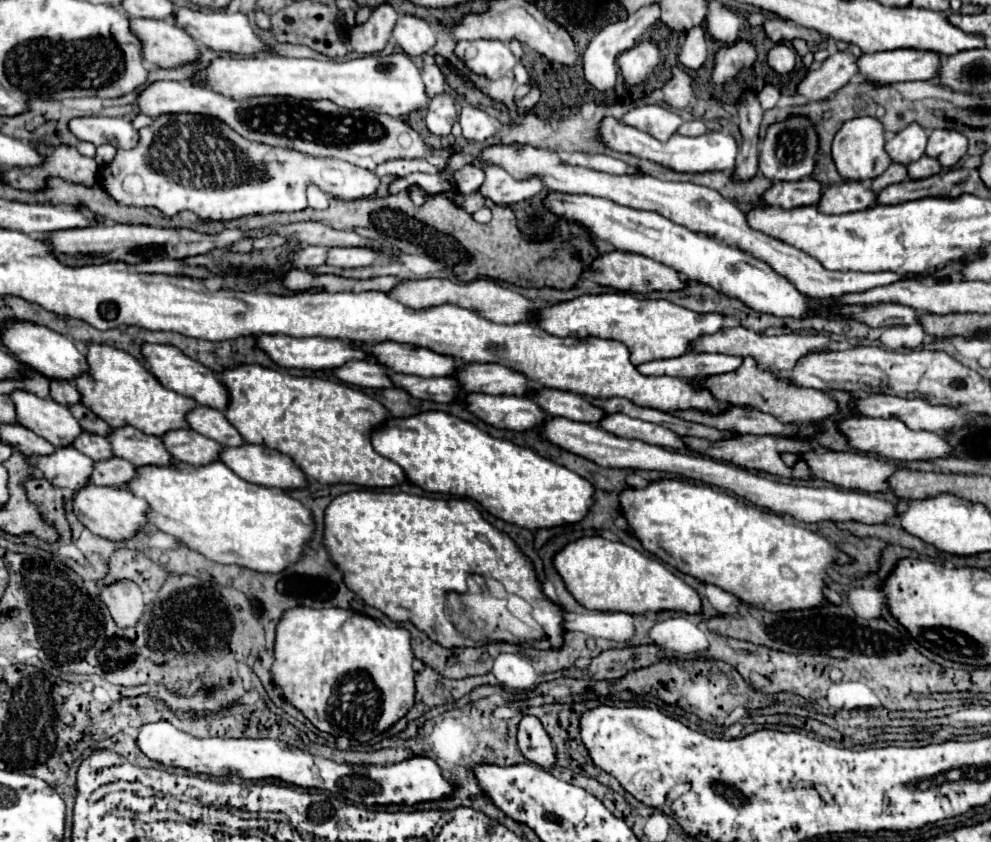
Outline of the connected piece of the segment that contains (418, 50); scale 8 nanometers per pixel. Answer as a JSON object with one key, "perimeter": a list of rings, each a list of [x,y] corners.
{"perimeter":[[[402,14],[398,18],[392,36],[396,38],[400,48],[410,58],[422,56],[424,52],[428,52],[436,44],[434,28],[428,22],[416,18],[416,16],[408,16],[408,14]]]}

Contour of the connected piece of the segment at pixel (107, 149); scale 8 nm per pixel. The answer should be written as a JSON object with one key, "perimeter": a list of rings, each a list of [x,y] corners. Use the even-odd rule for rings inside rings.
{"perimeter":[[[102,144],[102,146],[98,146],[98,150],[96,150],[96,162],[102,166],[102,164],[110,164],[112,160],[114,160],[114,156],[116,156],[116,148],[112,146],[112,144]]]}

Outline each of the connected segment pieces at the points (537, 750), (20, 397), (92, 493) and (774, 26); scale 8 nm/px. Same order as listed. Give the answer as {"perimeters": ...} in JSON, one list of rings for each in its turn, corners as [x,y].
{"perimeters":[[[[524,716],[518,726],[518,748],[522,756],[542,768],[556,764],[554,746],[536,716]]],[[[14,390],[10,400],[16,408],[16,420],[48,440],[52,446],[70,446],[82,432],[70,410],[52,398],[38,398],[26,390]]],[[[86,484],[84,488],[76,490],[72,506],[74,506],[78,520],[90,532],[94,532],[102,538],[108,538],[108,540],[132,538],[134,532],[142,524],[148,524],[148,520],[146,520],[148,504],[142,498],[136,498],[134,494],[130,494],[126,488],[100,488],[96,484]]],[[[768,16],[762,24],[766,36],[780,44],[780,42],[790,42],[794,38],[804,38],[808,44],[818,44],[820,40],[826,40],[828,36],[816,32],[816,30],[810,30],[810,28],[802,28],[802,26],[796,26],[792,22],[784,22],[782,18],[778,16]]]]}

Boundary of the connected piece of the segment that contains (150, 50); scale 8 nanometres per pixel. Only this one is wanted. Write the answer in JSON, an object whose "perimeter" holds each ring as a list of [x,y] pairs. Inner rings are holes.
{"perimeter":[[[134,18],[132,32],[142,42],[144,60],[154,68],[180,68],[200,58],[200,48],[180,26],[168,20]]]}

